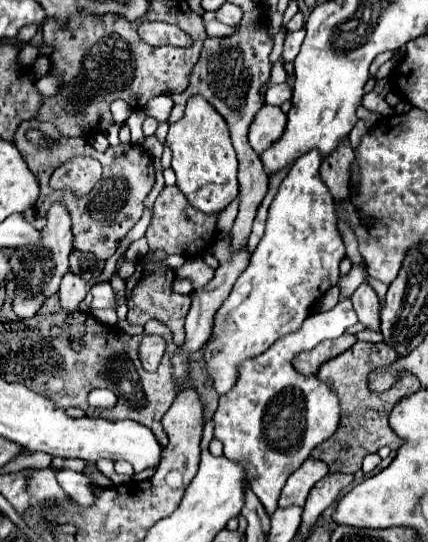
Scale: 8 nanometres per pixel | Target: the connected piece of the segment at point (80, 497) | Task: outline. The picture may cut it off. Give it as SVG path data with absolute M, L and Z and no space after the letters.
M58 471L56 479L58 479L60 487L64 489L64 493L72 501L76 501L80 505L90 505L92 503L92 499L94 499L94 493L92 493L94 483L86 475L76 473L76 471Z

